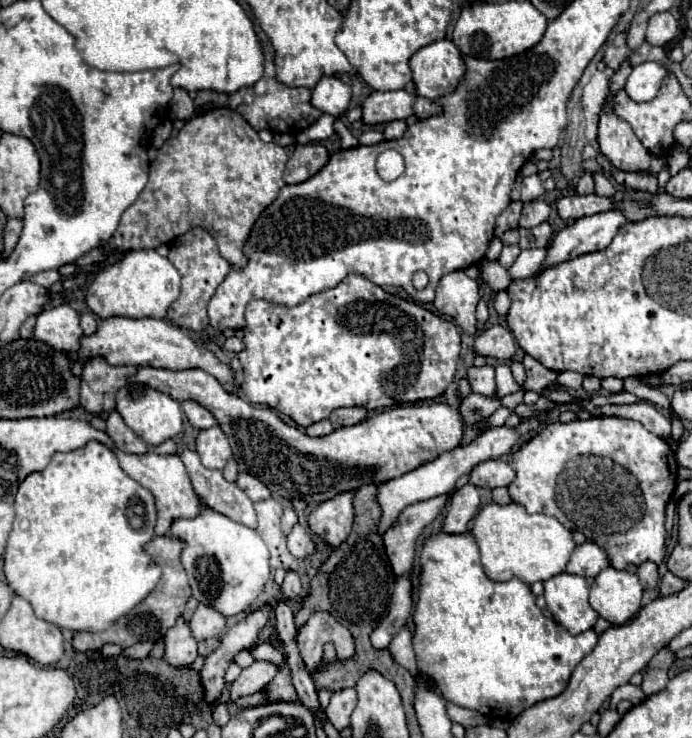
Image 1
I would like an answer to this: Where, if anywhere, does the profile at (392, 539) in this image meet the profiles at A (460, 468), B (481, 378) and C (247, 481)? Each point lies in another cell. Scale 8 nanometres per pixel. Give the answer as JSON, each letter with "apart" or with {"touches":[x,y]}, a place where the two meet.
{"A":{"touches":[425,499]},"B":"apart","C":"apart"}

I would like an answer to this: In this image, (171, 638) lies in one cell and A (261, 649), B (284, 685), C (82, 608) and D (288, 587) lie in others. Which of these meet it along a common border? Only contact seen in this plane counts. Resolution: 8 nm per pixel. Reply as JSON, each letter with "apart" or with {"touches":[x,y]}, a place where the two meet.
{"A":"apart","B":"apart","C":"apart","D":"apart"}

